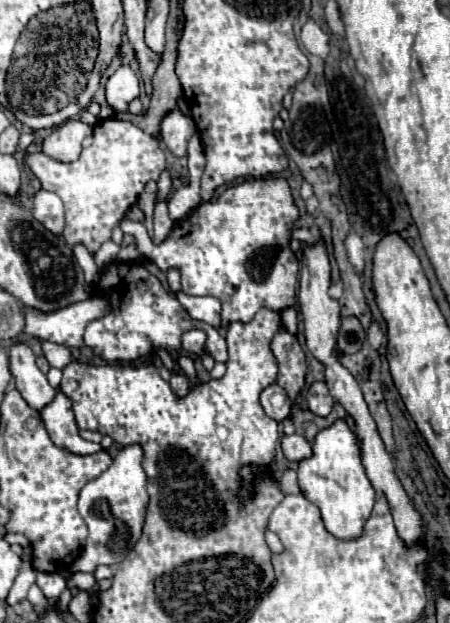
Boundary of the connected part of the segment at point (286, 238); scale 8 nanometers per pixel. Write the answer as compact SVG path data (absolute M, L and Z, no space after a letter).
M257 178L229 186L219 198L199 204L187 218L175 222L171 234L161 242L153 244L147 228L139 222L123 220L121 230L135 236L135 244L141 256L157 264L159 270L177 268L181 274L181 290L189 296L213 296L221 300L221 326L227 328L231 322L249 322L259 308L285 310L295 304L299 262L289 246L291 230L299 218L291 188L285 178Z

